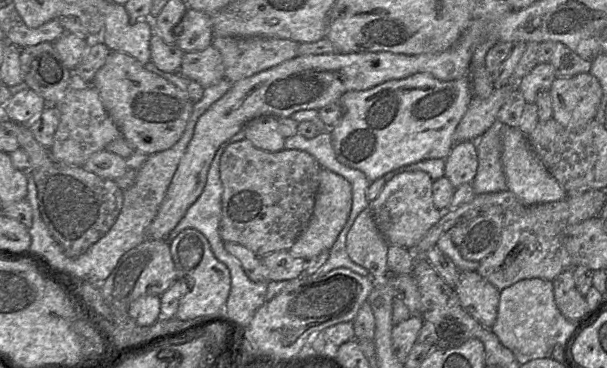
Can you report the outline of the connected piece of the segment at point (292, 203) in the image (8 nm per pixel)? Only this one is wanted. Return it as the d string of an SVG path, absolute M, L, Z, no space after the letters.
M247 139L229 144L220 160L222 240L240 244L258 257L288 251L311 218L321 169L304 151L267 152L254 147Z

